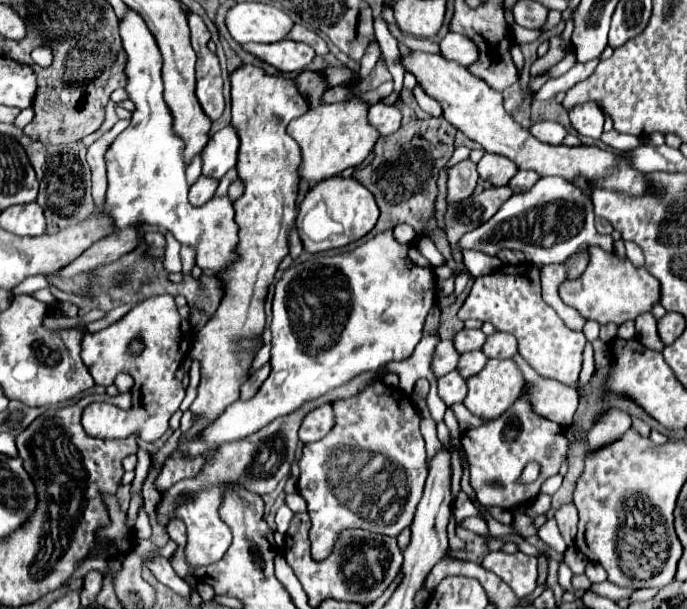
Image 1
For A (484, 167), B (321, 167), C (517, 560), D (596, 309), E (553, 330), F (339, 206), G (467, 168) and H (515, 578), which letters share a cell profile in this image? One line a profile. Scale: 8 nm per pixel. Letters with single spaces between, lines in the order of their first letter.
A
B
C H
D
E
F
G

